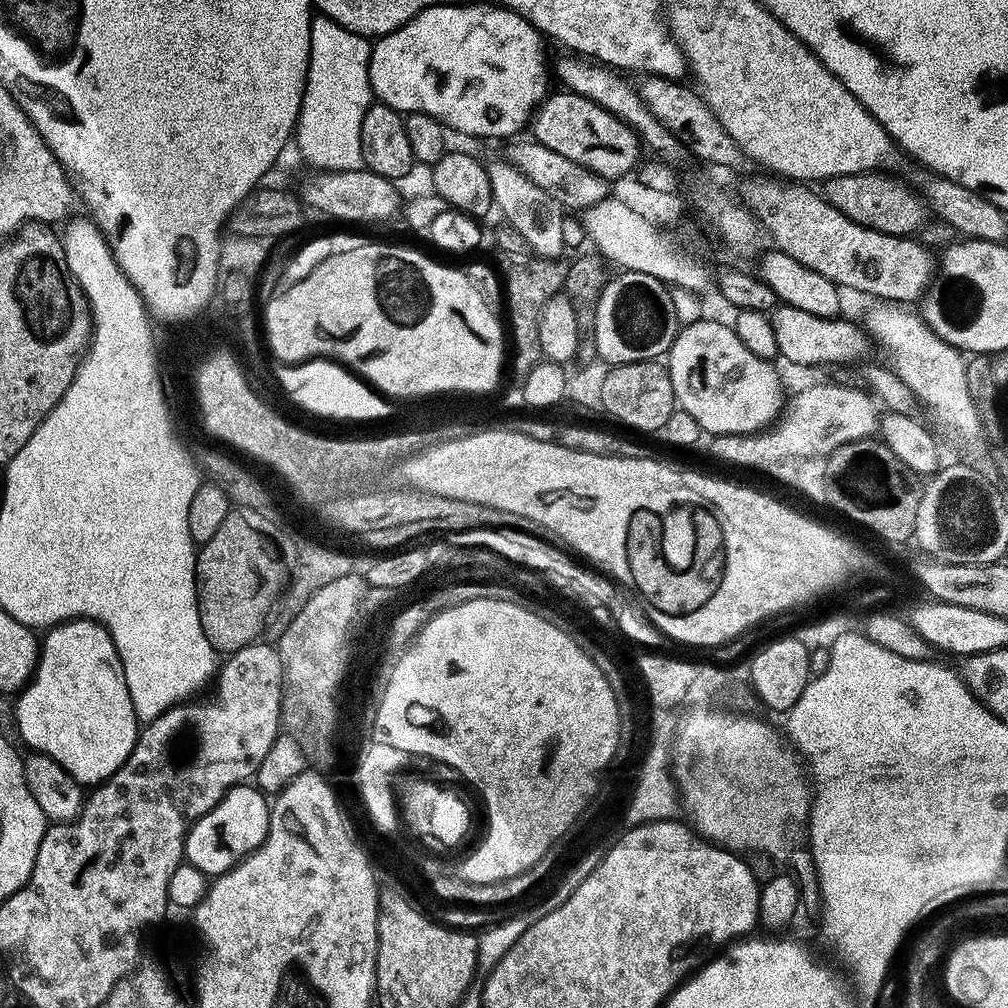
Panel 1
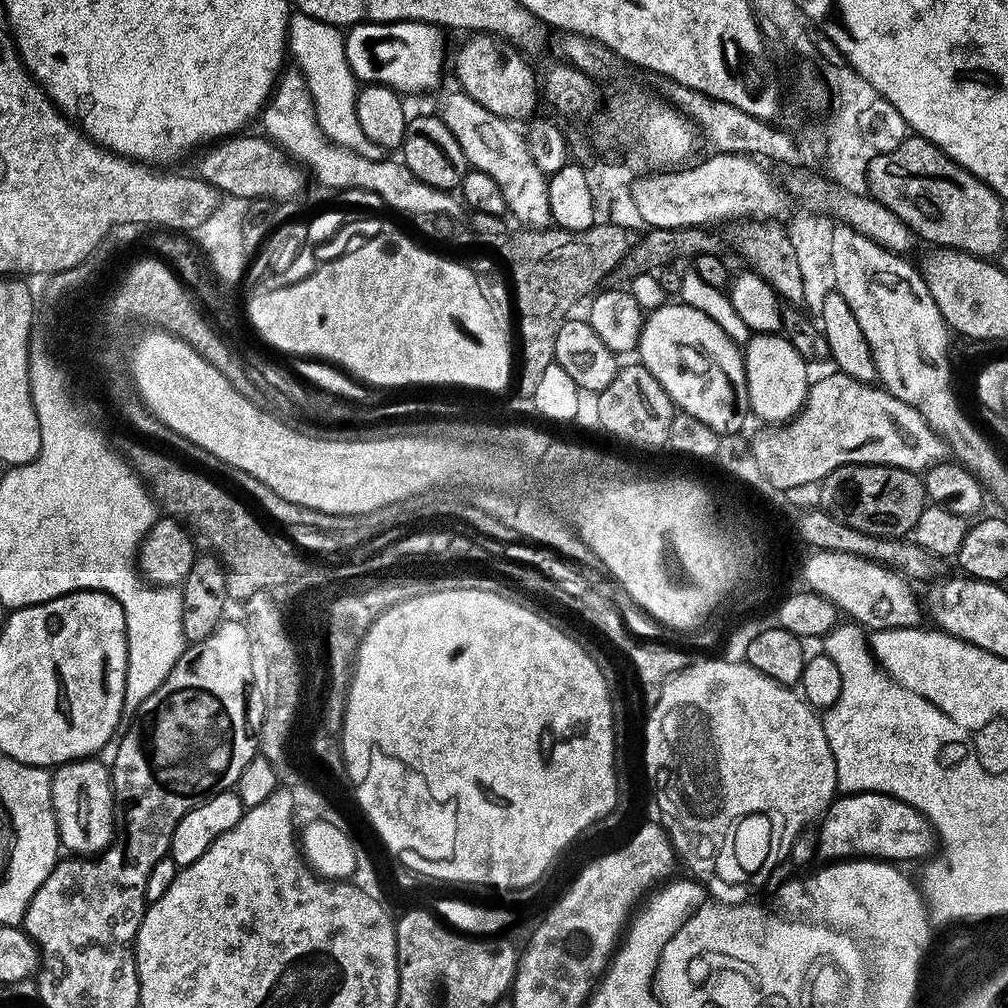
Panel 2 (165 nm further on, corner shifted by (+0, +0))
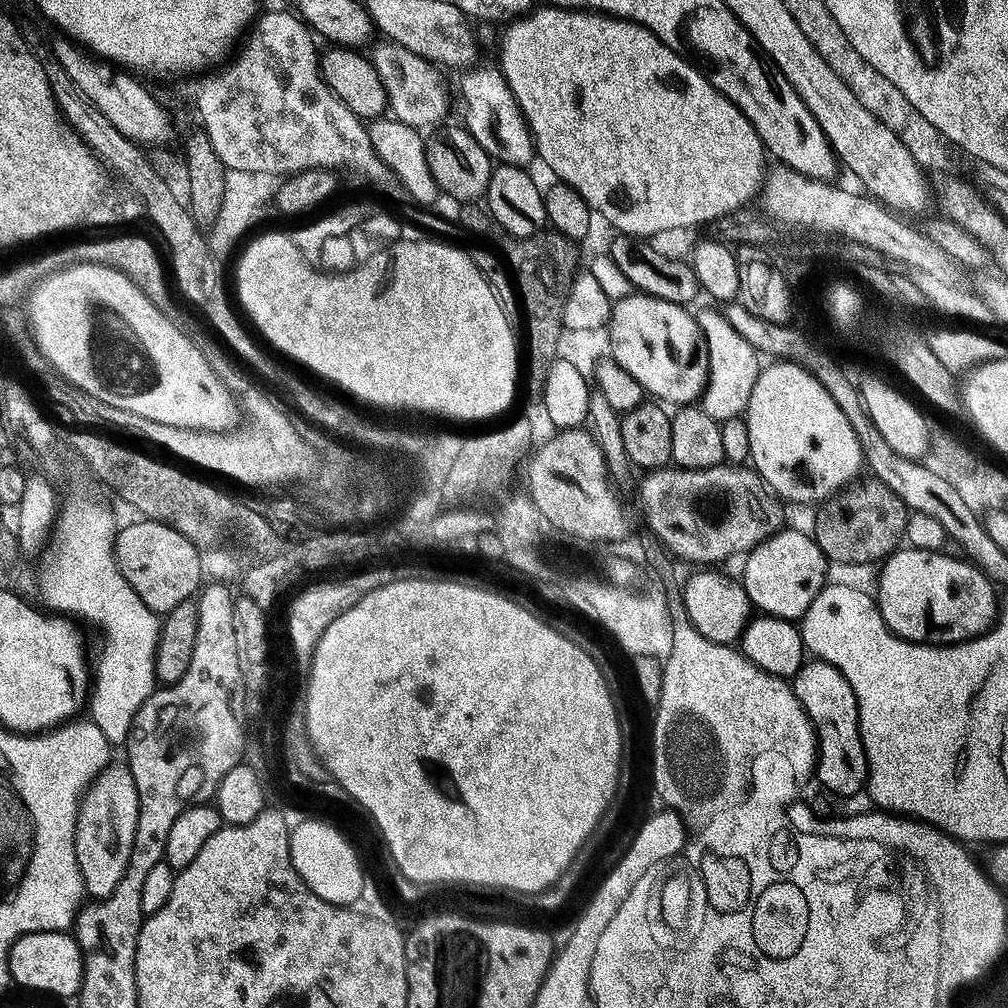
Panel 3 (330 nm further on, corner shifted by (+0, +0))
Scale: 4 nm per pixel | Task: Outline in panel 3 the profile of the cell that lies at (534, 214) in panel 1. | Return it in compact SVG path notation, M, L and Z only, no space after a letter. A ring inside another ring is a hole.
M381 39L379 43L371 45L370 59L374 70L378 70L378 78L382 78L388 99L387 111L393 116L391 119L406 125L409 130L438 123L448 112L448 88L440 77L441 69L426 58L418 58L418 54L406 50L406 46L398 46L393 40Z

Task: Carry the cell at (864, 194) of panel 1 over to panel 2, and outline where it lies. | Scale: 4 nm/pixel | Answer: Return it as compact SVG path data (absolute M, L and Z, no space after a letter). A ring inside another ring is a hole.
M908 134L901 142L900 148L892 153L882 154L870 162L867 178L867 195L882 202L882 206L886 206L890 214L896 214L906 226L910 226L910 230L921 241L929 240L932 243L930 245L939 246L941 249L962 251L985 258L995 257L995 252L1004 244L1005 205L995 190L954 163L943 150L933 148L926 138Z

